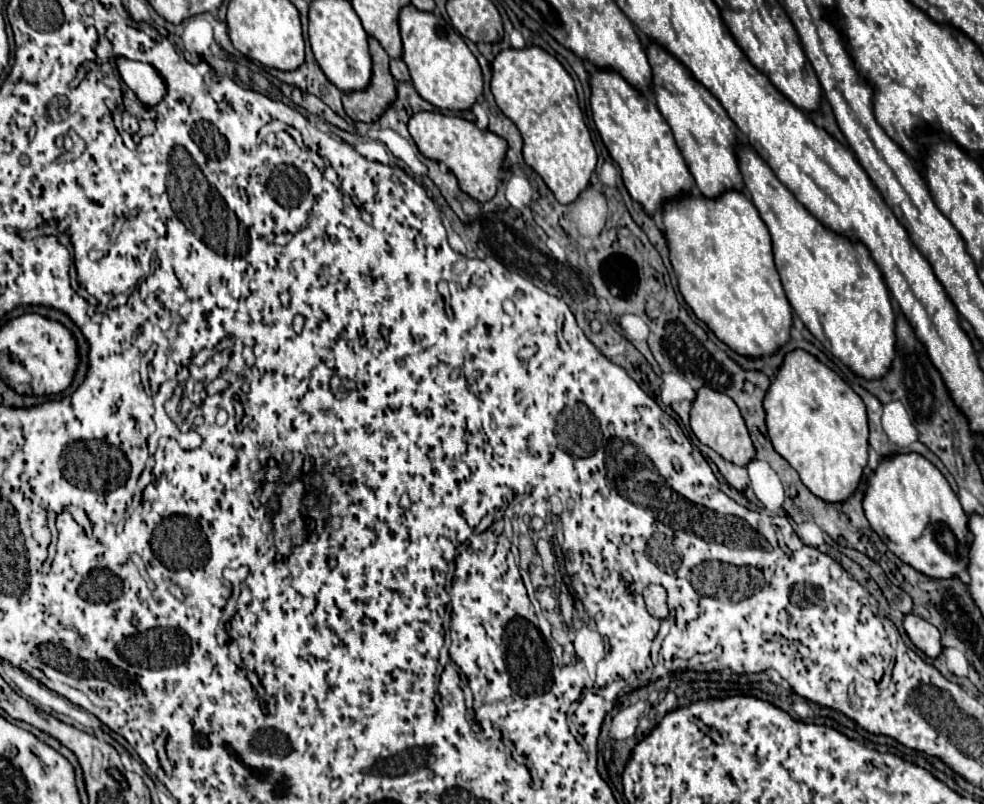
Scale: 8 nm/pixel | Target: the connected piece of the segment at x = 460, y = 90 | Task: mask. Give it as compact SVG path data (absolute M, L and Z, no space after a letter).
M408 5L400 13L400 33L404 43L404 63L410 69L416 91L438 109L468 111L482 95L482 71L478 59L462 41L462 37L442 17L418 11Z

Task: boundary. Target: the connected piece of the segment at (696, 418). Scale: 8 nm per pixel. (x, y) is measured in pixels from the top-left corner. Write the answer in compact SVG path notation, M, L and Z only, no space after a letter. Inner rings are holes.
M708 387L698 389L696 399L692 403L690 425L692 425L692 431L700 443L708 445L710 449L714 449L718 455L722 455L726 461L730 461L734 465L746 467L756 455L756 449L750 441L750 435L748 435L748 429L740 415L740 409L726 393L720 393L720 391L708 389Z

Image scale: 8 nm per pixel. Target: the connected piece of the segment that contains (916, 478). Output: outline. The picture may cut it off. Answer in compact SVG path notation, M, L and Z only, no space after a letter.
M920 453L884 457L868 477L862 507L870 527L886 547L916 571L930 577L950 577L966 569L968 515L944 475Z

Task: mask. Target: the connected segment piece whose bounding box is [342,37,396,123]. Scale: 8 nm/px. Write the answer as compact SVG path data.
M370 37L370 53L374 61L372 69L372 81L366 91L354 91L354 93L344 93L344 109L346 115L352 121L364 121L364 123L374 123L380 119L380 115L394 103L396 99L396 81L390 75L390 57L382 49L382 45Z

